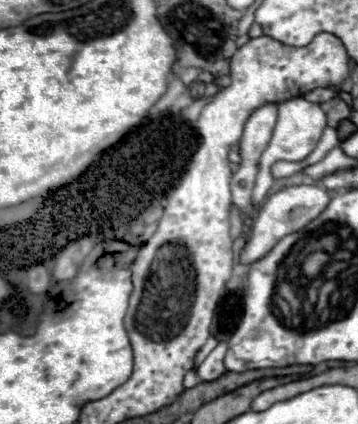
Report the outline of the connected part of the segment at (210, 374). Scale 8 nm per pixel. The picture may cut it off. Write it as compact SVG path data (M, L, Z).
M218 342L218 346L208 354L208 358L196 368L196 374L202 382L212 382L216 378L220 378L226 368L224 368L224 354L228 350L228 344L226 342Z

